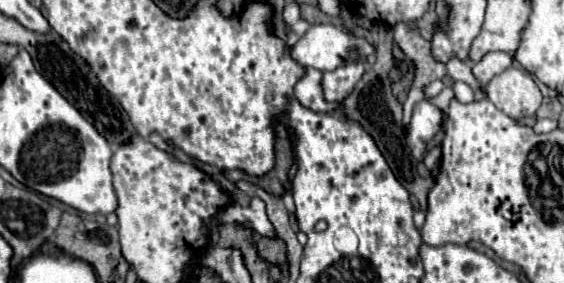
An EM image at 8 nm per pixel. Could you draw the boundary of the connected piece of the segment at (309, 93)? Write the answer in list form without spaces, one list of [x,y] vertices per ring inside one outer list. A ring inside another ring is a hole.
[[[304,68],[304,76],[294,86],[294,96],[308,110],[314,110],[314,112],[324,112],[324,110],[326,112],[334,112],[334,108],[338,104],[330,104],[330,102],[324,100],[320,80],[322,80],[322,72],[320,70]]]

